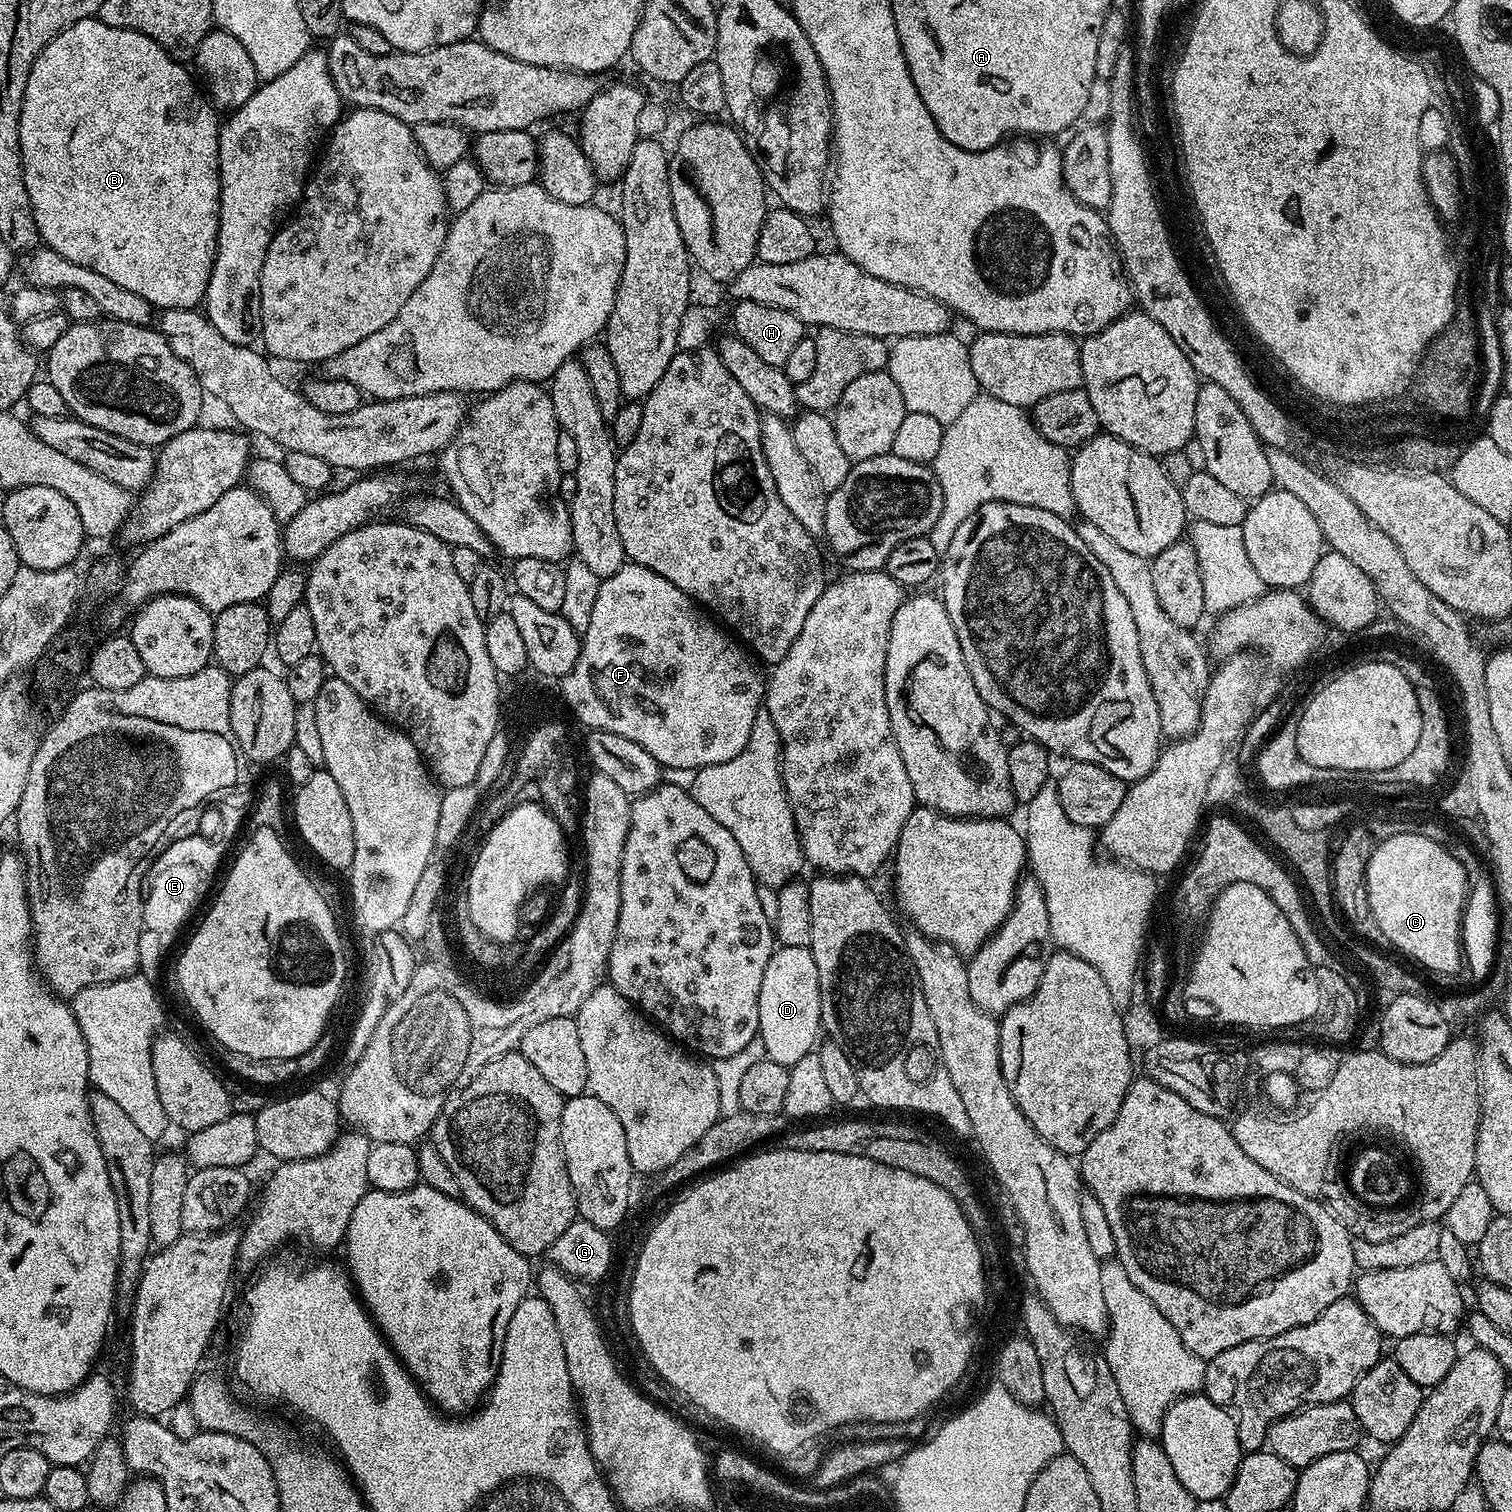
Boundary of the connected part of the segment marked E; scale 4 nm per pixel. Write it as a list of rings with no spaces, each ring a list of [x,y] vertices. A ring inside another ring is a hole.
[[[203,833],[188,835],[172,843],[152,864],[146,882],[147,892],[143,908],[144,930],[139,936],[139,973],[148,981],[157,983],[162,962],[187,922],[192,910],[206,893],[226,852],[222,840],[212,840]]]

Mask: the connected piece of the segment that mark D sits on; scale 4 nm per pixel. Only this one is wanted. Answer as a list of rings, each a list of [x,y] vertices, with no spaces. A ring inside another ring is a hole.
[[[780,946],[775,949],[766,962],[766,974],[762,974],[762,990],[758,990],[758,1022],[760,1030],[758,1039],[765,1046],[765,1057],[785,1066],[806,1058],[806,1054],[817,1047],[816,1035],[821,1035],[822,998],[818,986],[818,966],[814,966],[814,954],[811,947]]]

